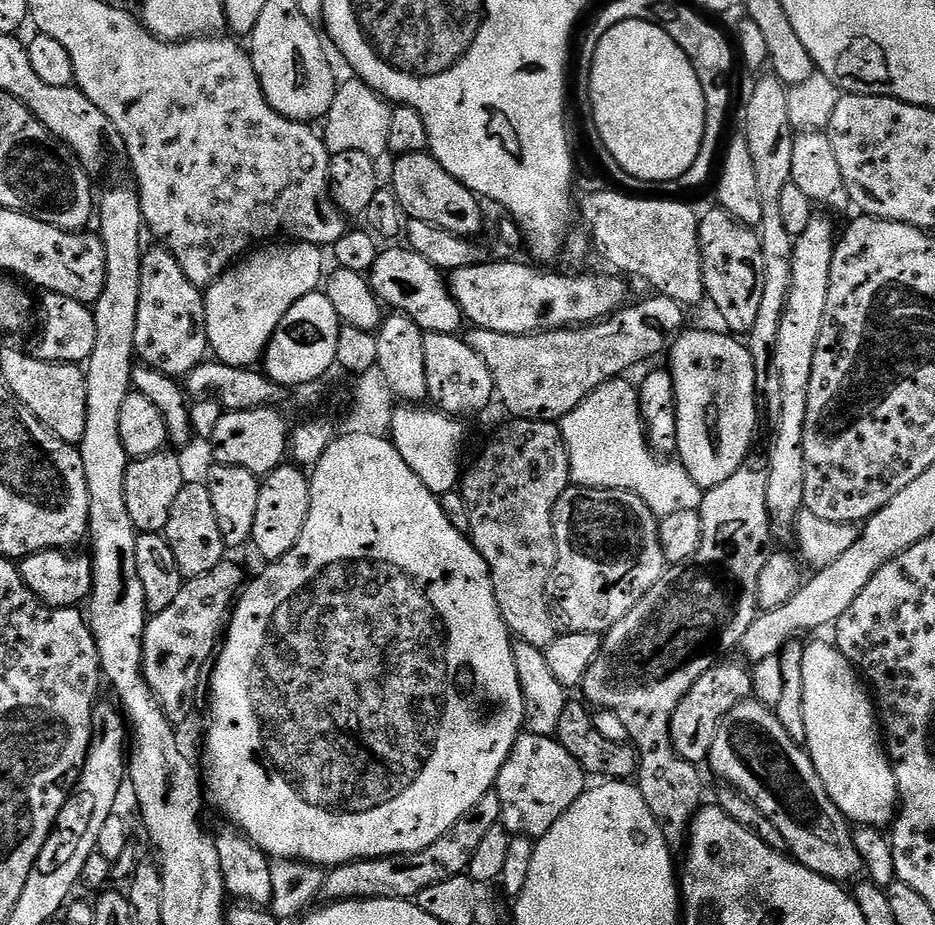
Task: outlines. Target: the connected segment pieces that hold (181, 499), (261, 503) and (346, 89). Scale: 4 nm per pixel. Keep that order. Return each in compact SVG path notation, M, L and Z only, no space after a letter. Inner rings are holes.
M188 482L182 490L178 490L178 498L170 510L170 522L166 522L162 535L170 542L170 550L174 550L174 559L185 578L206 574L226 559L222 530L218 530L218 518L214 515L207 483Z
M285 462L263 477L258 494L258 514L254 518L251 547L260 551L264 562L281 560L298 542L310 514L309 477L303 467Z
M351 79L345 84L343 81L336 89L336 97L322 124L324 144L332 154L362 150L374 158L380 158L380 155L388 152L393 105L374 91L365 80Z

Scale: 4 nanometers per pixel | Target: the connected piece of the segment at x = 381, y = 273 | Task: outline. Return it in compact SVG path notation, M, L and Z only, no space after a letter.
M388 246L380 253L380 257L374 262L370 273L370 283L372 290L377 298L385 305L389 304L389 309L397 312L403 312L405 316L409 316L414 322L418 322L418 326L426 333L446 334L447 336L455 336L465 327L466 321L464 314L460 309L458 302L452 297L452 291L448 288L448 282L445 273L435 268L426 258L422 258L422 254L412 251L407 246L401 248L392 248L396 246Z

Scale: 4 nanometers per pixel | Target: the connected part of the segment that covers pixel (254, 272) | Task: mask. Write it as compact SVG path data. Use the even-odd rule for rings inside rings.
M272 242L267 246L257 247L251 255L241 259L239 263L208 285L204 292L204 313L211 355L217 361L228 364L230 367L251 369L259 365L286 310L290 310L290 306L298 302L298 298L306 298L306 294L315 292L321 287L326 271L324 272L324 256L320 252L323 251L321 245L318 244Z

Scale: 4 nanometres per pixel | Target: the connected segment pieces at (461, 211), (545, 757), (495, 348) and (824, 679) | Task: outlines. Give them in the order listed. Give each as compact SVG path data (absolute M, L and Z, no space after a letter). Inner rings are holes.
M427 151L395 157L390 187L405 217L430 222L465 238L476 238L484 228L481 197L450 174Z
M525 731L514 742L494 785L500 799L500 823L512 836L544 836L586 791L584 776L586 769L560 745L559 740Z
M659 294L653 300L633 303L609 316L603 322L585 324L575 328L555 328L553 332L531 332L530 334L498 334L498 330L482 330L469 327L466 339L470 350L486 362L490 374L496 383L496 396L513 413L517 420L563 420L570 410L574 410L591 392L601 388L608 380L614 380L628 374L635 364L643 360L652 360L669 351L676 337L685 331L685 305L669 300Z
M816 640L813 644L804 644L802 714L806 714L806 751L814 762L834 806L838 806L838 810L842 810L842 814L853 825L878 829L891 825L898 812L898 793L892 761L888 759L882 743L882 724L878 719L878 708L861 673L842 655L835 643L828 641L827 644L824 640Z

